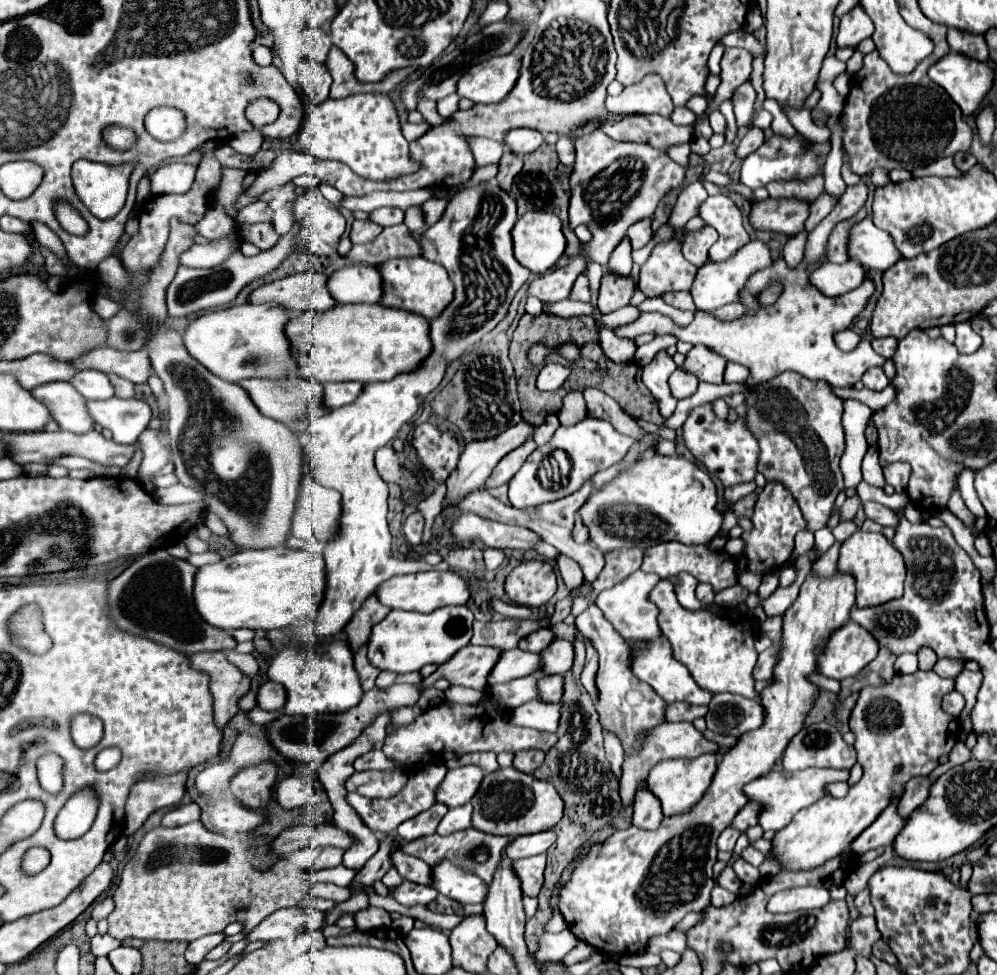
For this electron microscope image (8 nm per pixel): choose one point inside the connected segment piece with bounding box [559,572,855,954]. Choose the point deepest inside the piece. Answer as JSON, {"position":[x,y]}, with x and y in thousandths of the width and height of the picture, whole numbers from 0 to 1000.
{"position":[639,907]}

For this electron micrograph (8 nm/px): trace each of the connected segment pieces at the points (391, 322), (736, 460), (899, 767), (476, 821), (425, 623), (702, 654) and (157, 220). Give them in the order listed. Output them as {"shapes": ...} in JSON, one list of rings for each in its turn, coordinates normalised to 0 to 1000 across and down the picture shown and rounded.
{"shapes":[[[[338,312],[328,320],[302,320],[290,328],[286,343],[298,363],[298,386],[326,392],[350,392],[358,390],[364,394],[392,390],[404,382],[416,382],[422,375],[422,369],[430,365],[434,353],[430,349],[430,328],[422,326],[416,320],[402,316],[390,316],[384,312]]],[[[715,414],[699,416],[691,423],[685,435],[685,451],[691,464],[709,480],[709,484],[723,492],[725,501],[757,492],[761,474],[761,453],[759,447],[751,441],[747,429],[731,433],[717,427]]],[[[934,687],[898,691],[896,699],[886,706],[866,706],[852,738],[854,751],[858,753],[860,782],[866,786],[866,798],[852,808],[848,818],[838,821],[829,814],[819,825],[795,837],[795,841],[775,857],[773,880],[789,894],[825,888],[876,845],[898,812],[900,816],[906,812],[912,798],[934,794],[940,788],[942,773],[950,773],[962,753],[960,736],[944,728],[944,716],[956,706],[958,697],[944,695]]],[[[501,788],[486,796],[482,802],[478,814],[472,818],[474,825],[474,847],[488,855],[501,855],[501,857],[523,857],[523,855],[537,855],[545,851],[553,851],[565,837],[567,825],[555,804],[551,800],[541,800],[535,794],[521,792],[519,788]]],[[[444,622],[436,628],[422,630],[410,626],[392,626],[370,652],[370,679],[380,687],[396,691],[416,689],[426,681],[444,681],[458,667],[470,661],[474,642],[474,628],[468,622]]],[[[661,595],[651,611],[661,624],[659,640],[663,650],[673,658],[675,675],[691,685],[693,693],[699,702],[703,702],[703,706],[715,712],[733,710],[747,716],[759,716],[753,689],[759,679],[757,656],[761,644],[753,632],[743,630],[741,634],[731,634],[711,626],[689,626],[679,617],[675,599],[669,595]]],[[[210,145],[203,149],[204,160],[190,197],[155,201],[143,211],[143,215],[139,219],[139,240],[133,242],[121,258],[121,269],[127,277],[139,281],[139,279],[149,279],[157,271],[157,267],[168,250],[168,244],[170,244],[172,224],[186,226],[186,230],[198,230],[198,226],[202,226],[206,222],[206,217],[212,209],[212,193],[220,188],[223,179],[222,169],[214,160],[214,155],[218,150],[216,145]]]]}

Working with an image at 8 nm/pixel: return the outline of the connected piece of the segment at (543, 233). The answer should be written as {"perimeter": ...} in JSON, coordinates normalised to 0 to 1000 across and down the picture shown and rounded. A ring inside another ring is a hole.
{"perimeter":[[[551,217],[525,219],[515,234],[515,248],[517,265],[541,283],[559,271],[569,252],[563,226]]]}

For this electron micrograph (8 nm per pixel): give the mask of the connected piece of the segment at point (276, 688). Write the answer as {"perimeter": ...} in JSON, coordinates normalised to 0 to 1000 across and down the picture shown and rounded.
{"perimeter":[[[266,699],[258,710],[258,724],[264,728],[282,728],[286,724],[286,706],[278,699]]]}

